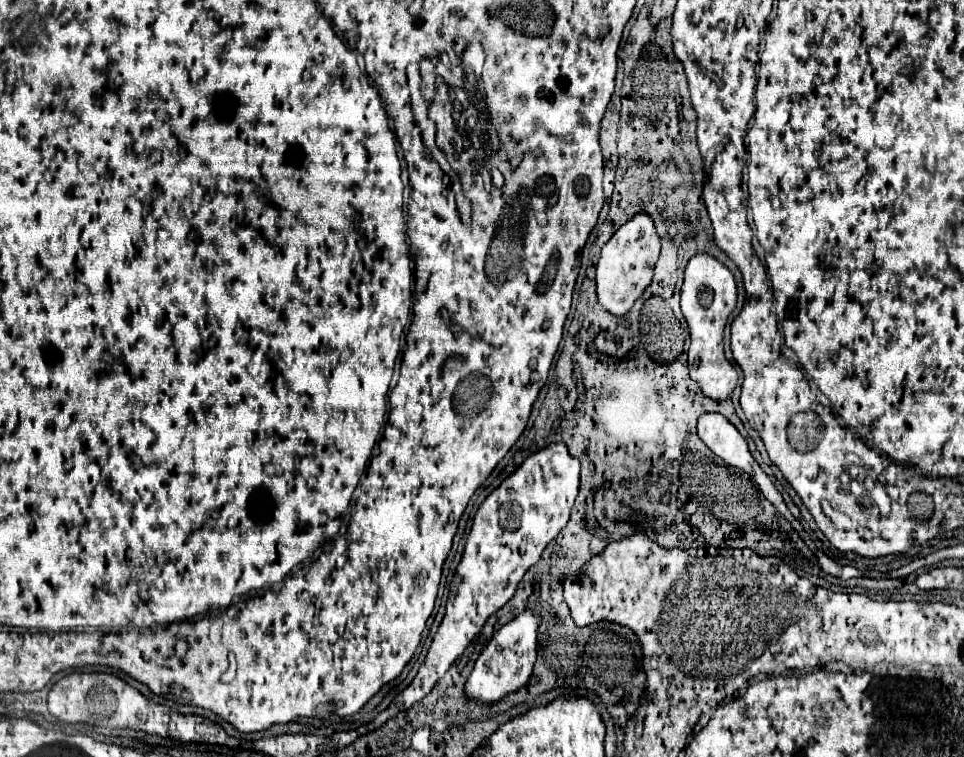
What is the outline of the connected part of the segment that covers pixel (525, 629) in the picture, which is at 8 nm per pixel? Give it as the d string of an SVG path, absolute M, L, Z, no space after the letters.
M526 610L518 618L514 618L506 626L502 626L492 636L492 640L488 642L488 646L484 648L484 652L476 660L474 670L472 670L472 674L470 674L468 682L466 682L466 694L472 700L478 700L482 704L496 702L496 700L504 698L508 692L516 692L522 686L526 686L526 682L528 682L528 678L532 674L532 666L536 662L536 630L538 630L538 622L540 622L540 618L536 614L532 614L530 610Z

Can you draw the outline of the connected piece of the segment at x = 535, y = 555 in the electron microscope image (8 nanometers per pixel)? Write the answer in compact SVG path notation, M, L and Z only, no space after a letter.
M548 444L540 452L528 456L476 510L474 524L470 530L470 536L466 540L466 548L462 554L462 560L456 568L448 602L446 602L446 614L444 620L434 634L434 640L430 644L430 650L426 654L424 664L420 666L416 678L412 684L402 692L402 708L408 710L412 704L422 700L432 686L446 674L446 670L452 666L452 662L466 650L466 646L472 642L472 638L482 630L484 622L498 612L516 592L518 582L526 574L530 566L534 566L540 560L540 554L544 548L564 530L564 526L570 520L570 510L574 506L576 494L578 494L578 476L580 476L580 462L568 454L566 444Z

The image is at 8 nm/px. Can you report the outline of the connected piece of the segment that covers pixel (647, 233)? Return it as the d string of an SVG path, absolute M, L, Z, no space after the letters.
M636 214L624 226L620 226L614 236L604 244L600 260L596 266L596 292L598 302L614 316L624 316L640 294L652 282L652 270L660 254L660 238L654 230L650 216Z

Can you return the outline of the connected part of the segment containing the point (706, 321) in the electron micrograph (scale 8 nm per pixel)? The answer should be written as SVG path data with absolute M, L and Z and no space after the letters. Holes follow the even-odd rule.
M698 252L688 260L682 284L682 314L688 322L690 332L690 352L688 352L690 378L698 382L698 386L708 398L714 400L728 398L738 382L738 374L726 360L722 348L722 332L728 316L736 308L736 300L738 288L734 274L722 262L718 262L714 256L706 252ZM694 360L698 360L698 366L694 364Z

